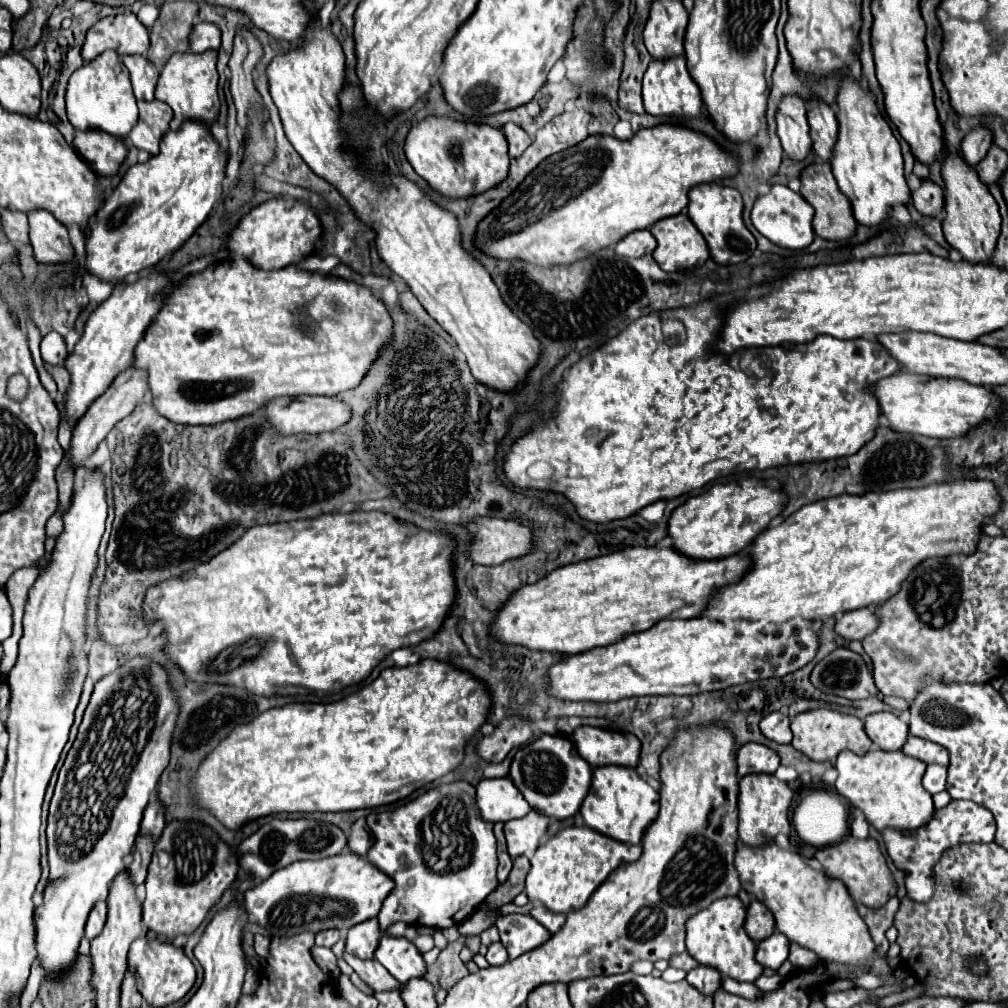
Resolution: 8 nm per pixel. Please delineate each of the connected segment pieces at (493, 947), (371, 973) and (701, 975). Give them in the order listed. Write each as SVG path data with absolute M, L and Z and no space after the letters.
M500 942L496 944L490 944L488 946L488 952L486 952L486 960L492 964L492 966L502 966L508 962L508 952L504 952L504 946Z
M344 954L344 960L354 968L354 972L374 990L374 992L388 992L388 990L402 990L402 984L378 962L378 960L360 960L352 954Z
M698 966L692 972L688 972L686 980L698 990L704 992L706 996L714 996L714 992L722 986L722 976L718 970L710 966Z

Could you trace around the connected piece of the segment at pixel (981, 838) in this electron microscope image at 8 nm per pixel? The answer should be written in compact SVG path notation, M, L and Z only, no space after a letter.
M952 800L948 806L934 812L932 820L916 830L884 830L882 838L888 850L888 856L892 858L894 866L906 874L906 890L908 896L916 902L928 902L936 890L936 880L932 874L934 864L940 860L942 852L950 846L962 844L962 842L992 842L996 832L996 824L992 818L992 812L988 812L984 806L964 802L964 800Z

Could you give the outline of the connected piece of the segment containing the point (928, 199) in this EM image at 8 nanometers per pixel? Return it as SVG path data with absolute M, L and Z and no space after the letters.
M930 178L920 180L920 188L912 192L912 202L924 216L938 216L938 210L944 204L944 190Z

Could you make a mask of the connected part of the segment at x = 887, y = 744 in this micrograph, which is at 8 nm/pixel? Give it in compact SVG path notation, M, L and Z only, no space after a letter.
M876 712L864 718L868 738L880 750L902 750L908 738L908 724L892 712Z

